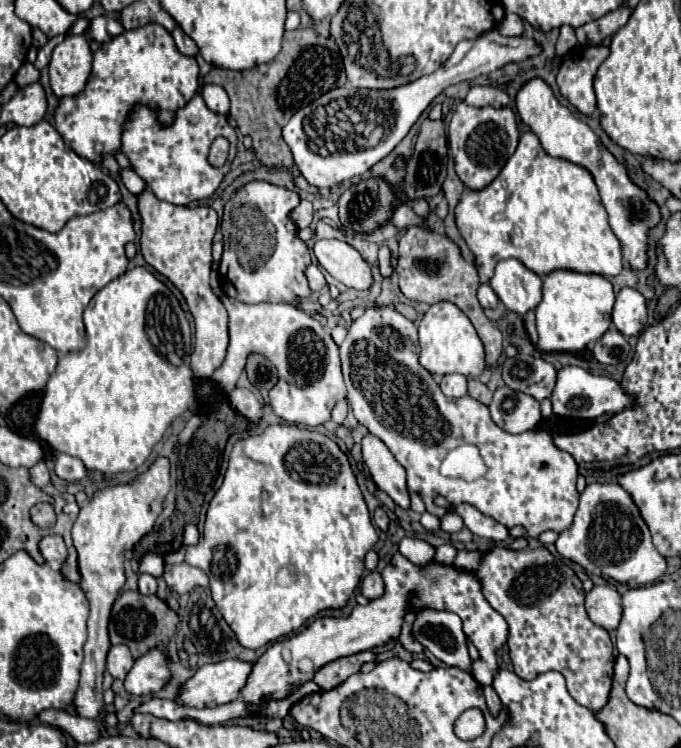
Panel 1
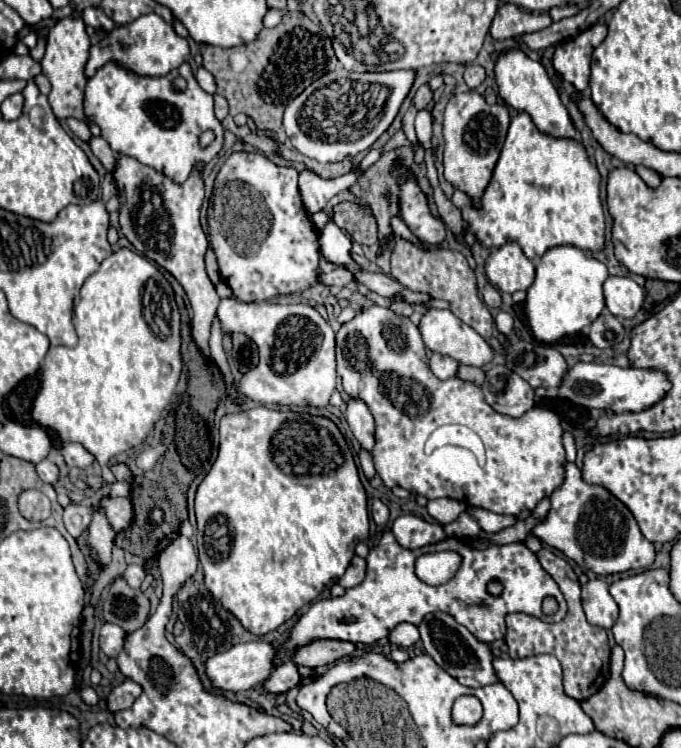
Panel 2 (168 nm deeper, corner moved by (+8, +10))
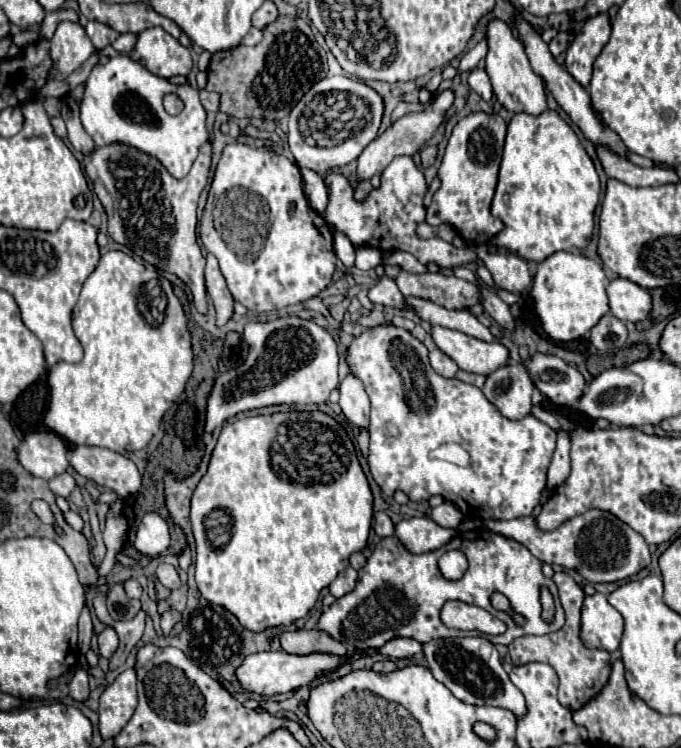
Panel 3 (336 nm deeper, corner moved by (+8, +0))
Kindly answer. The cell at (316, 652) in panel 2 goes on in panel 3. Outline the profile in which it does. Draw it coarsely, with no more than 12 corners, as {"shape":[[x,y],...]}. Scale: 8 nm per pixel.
{"shape":[[284,631],[282,649],[292,655],[346,655],[324,631]]}

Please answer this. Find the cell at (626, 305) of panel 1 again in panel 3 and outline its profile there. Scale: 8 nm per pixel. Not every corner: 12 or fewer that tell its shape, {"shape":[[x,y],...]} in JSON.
{"shape":[[622,277],[608,285],[610,311],[642,321],[652,309],[648,291]]}

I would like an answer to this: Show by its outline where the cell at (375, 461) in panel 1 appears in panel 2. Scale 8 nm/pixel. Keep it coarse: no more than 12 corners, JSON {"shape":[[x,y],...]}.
{"shape":[[350,397],[346,419],[368,451],[374,447],[374,417],[358,397]]}

